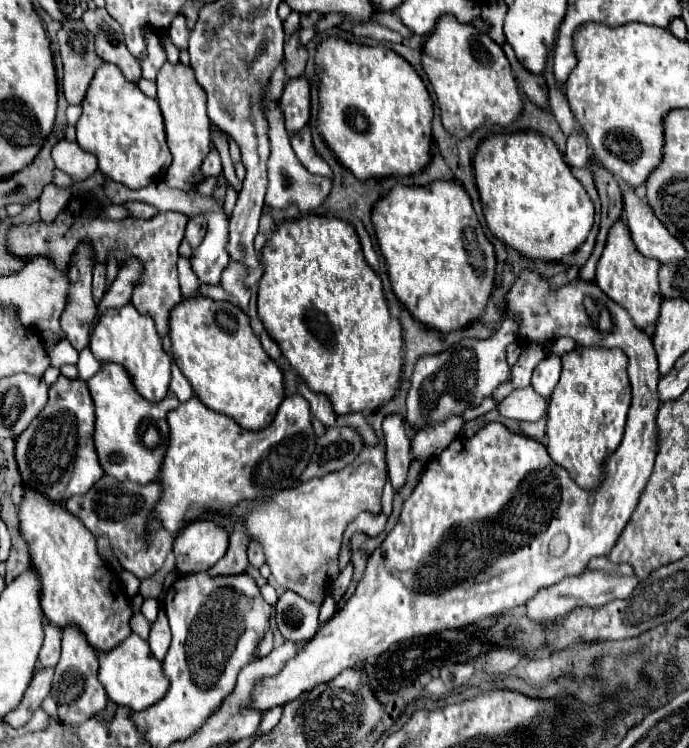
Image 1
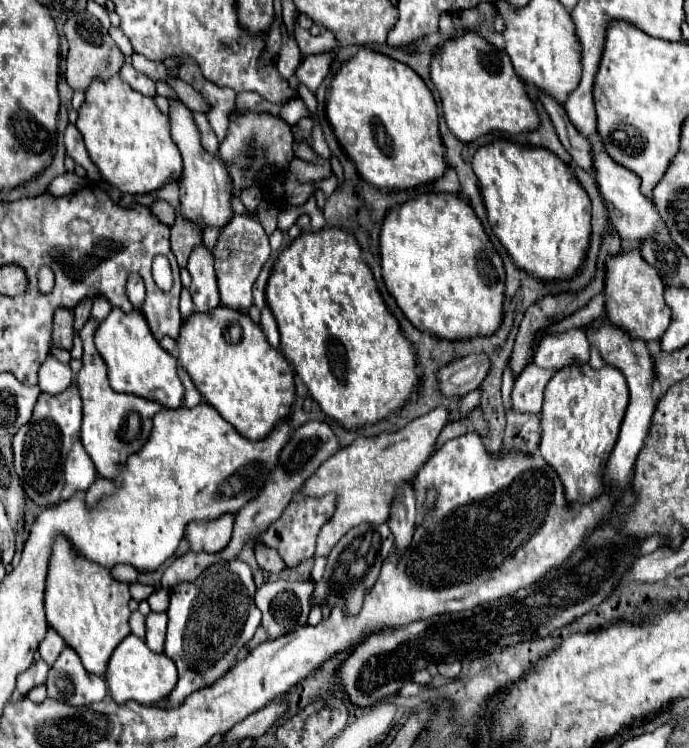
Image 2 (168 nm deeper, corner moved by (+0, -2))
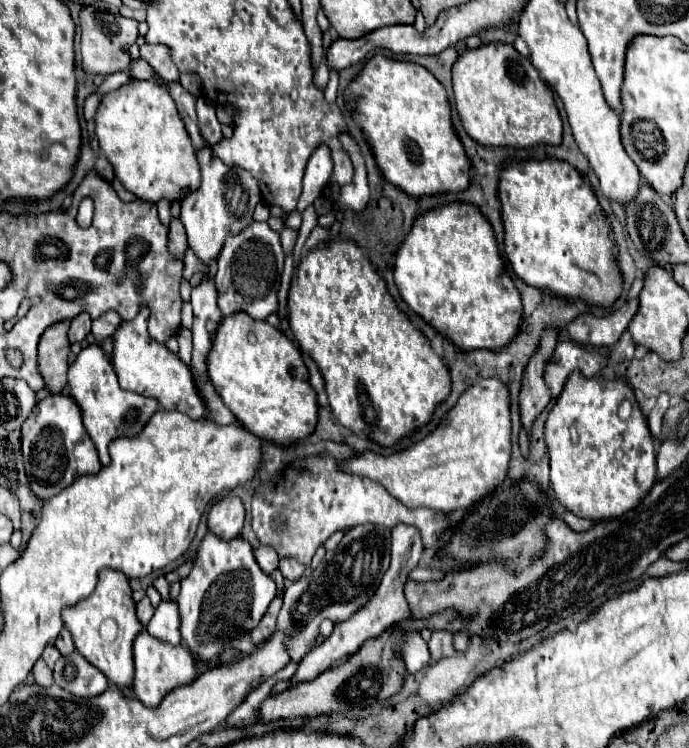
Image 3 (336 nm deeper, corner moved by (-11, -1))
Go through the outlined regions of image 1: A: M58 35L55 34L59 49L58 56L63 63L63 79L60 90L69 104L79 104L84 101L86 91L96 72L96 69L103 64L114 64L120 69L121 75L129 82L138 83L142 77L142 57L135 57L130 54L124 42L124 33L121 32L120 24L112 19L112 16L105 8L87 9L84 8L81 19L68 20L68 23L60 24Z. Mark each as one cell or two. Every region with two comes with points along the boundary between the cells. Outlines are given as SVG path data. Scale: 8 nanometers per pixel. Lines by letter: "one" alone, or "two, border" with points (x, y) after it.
A: two, border (81, 18), (85, 27), (94, 36), (95, 51), (103, 62)

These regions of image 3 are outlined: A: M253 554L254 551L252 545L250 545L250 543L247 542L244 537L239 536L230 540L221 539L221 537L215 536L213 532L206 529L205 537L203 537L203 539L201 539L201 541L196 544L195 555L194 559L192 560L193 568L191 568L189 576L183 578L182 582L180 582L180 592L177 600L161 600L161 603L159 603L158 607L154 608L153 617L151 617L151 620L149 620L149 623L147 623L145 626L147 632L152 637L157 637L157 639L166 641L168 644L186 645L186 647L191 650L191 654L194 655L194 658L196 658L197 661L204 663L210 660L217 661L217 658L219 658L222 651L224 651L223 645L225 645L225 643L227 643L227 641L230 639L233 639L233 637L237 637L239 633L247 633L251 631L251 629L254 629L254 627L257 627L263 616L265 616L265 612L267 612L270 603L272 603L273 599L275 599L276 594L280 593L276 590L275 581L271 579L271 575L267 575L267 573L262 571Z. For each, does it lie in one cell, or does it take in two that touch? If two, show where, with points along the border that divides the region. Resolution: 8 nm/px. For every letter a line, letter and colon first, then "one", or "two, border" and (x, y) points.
A: two, border (176, 600), (179, 622), (182, 643)

